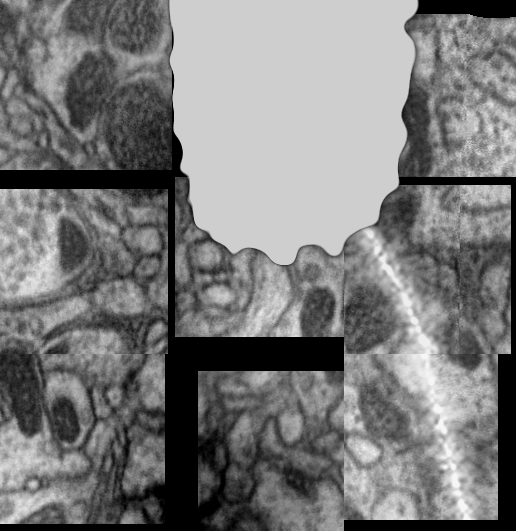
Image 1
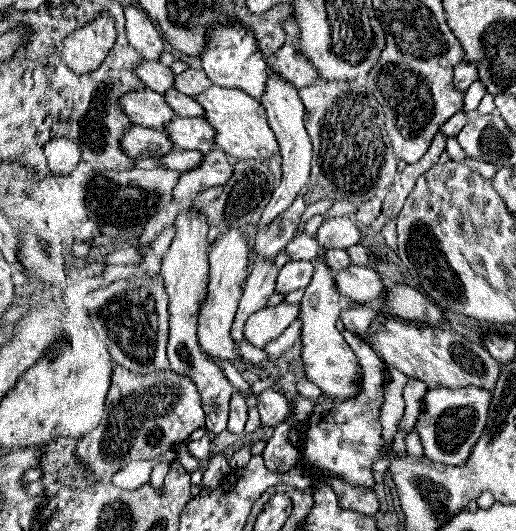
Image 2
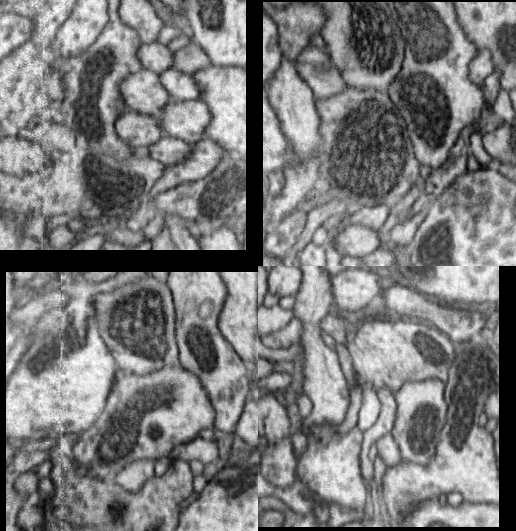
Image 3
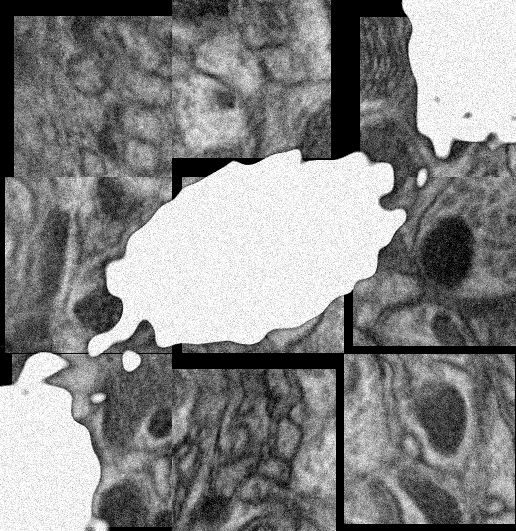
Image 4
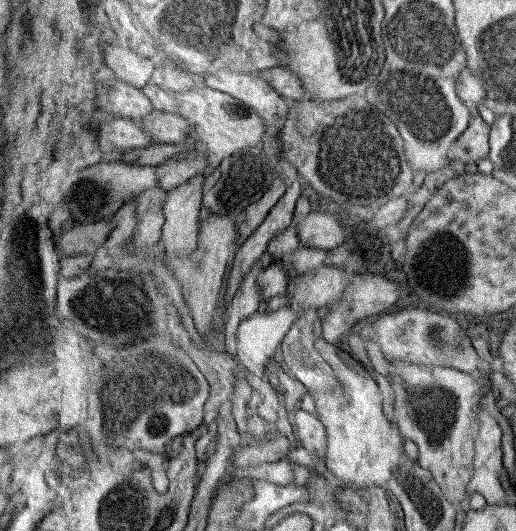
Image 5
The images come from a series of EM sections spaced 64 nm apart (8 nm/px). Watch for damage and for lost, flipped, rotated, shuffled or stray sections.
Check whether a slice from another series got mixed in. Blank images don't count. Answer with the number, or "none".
none

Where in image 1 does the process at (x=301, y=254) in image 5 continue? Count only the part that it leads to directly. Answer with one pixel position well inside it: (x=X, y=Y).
(x=145, y=267)

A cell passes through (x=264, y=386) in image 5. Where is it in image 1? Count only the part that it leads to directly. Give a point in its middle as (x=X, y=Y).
(x=241, y=440)

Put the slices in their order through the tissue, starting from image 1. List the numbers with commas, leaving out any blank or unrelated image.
1, 3, 2, 4, 5

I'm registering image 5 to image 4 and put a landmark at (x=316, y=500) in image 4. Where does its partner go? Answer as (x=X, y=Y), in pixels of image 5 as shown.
(x=353, y=492)

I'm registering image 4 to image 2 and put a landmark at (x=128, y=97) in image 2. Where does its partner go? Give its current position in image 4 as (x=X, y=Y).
(x=139, y=115)

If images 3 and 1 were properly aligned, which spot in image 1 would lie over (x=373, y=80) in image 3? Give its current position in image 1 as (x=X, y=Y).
(x=142, y=61)

